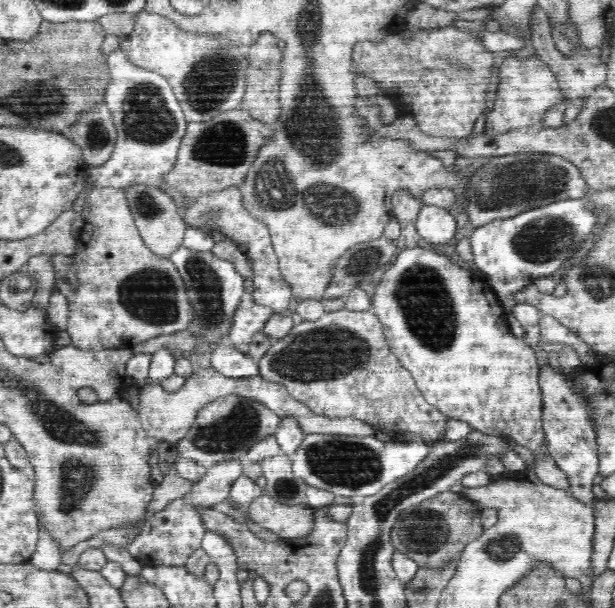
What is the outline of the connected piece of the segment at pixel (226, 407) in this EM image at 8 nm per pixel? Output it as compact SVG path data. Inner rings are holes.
M237 394L218 397L200 409L191 430L184 440L176 445L179 451L178 457L195 461L205 469L221 461L238 463L245 458L255 443L261 443L265 437L275 436L281 421L282 419L263 402Z

